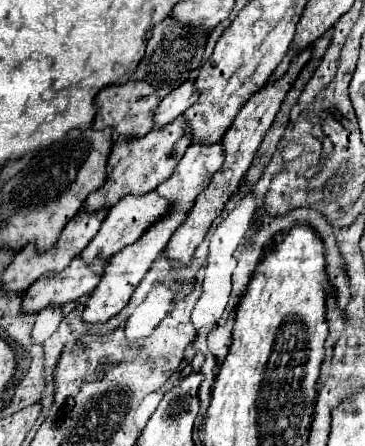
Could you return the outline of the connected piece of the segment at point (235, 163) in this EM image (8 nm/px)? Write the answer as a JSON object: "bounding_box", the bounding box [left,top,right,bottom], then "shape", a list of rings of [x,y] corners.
{"bounding_box":[165,50,311,264],"shape":[[[303,50],[303,54],[297,54],[293,60],[291,60],[291,66],[289,70],[285,72],[283,78],[275,80],[271,86],[263,86],[261,90],[257,90],[239,110],[235,122],[229,126],[227,134],[223,136],[223,146],[225,146],[225,162],[223,166],[219,168],[219,172],[215,172],[215,176],[211,178],[211,184],[199,194],[199,198],[195,200],[195,206],[191,208],[191,212],[187,214],[185,222],[175,230],[173,238],[169,240],[167,248],[165,248],[165,254],[171,258],[171,260],[177,260],[177,262],[183,262],[187,264],[195,252],[195,248],[203,242],[209,226],[213,224],[213,220],[219,216],[219,212],[223,210],[225,202],[233,196],[233,192],[237,192],[245,172],[249,170],[253,158],[255,158],[255,152],[263,140],[263,136],[267,134],[267,130],[271,128],[271,122],[275,120],[275,114],[285,98],[285,94],[291,90],[295,78],[299,76],[301,68],[309,62],[311,58],[311,50]]]}

